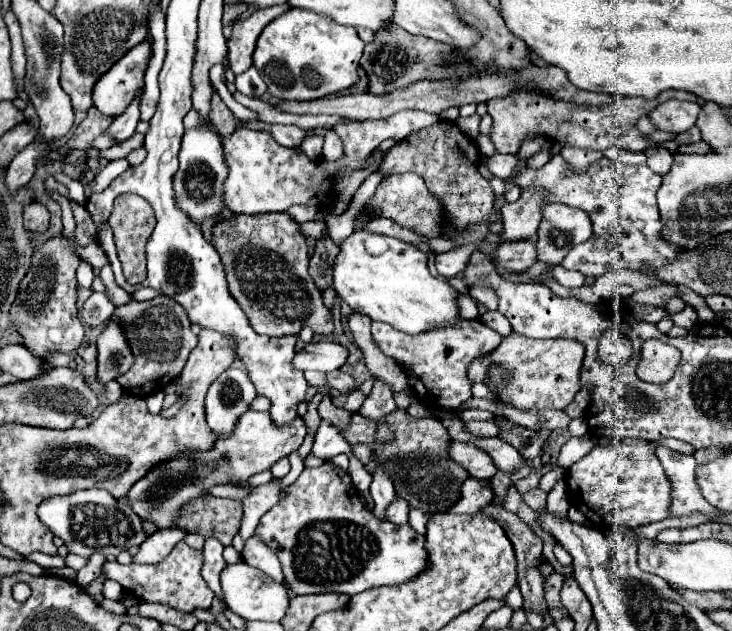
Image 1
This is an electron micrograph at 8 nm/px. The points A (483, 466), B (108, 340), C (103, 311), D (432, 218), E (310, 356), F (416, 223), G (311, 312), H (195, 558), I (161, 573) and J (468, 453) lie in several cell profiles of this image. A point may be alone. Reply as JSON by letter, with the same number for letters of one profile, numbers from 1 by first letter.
{"A":1,"B":2,"C":3,"D":4,"E":5,"F":4,"G":6,"H":7,"I":7,"J":1}

